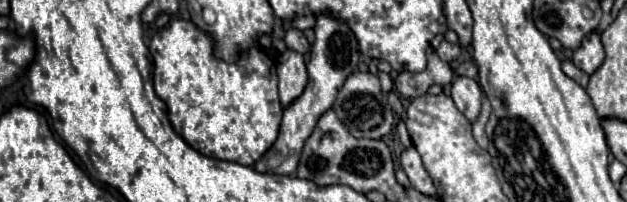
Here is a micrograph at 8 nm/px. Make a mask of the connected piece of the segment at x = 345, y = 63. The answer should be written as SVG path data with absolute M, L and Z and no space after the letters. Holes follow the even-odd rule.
M317 16L315 44L311 46L311 54L309 54L309 62L307 62L309 82L307 82L303 94L299 98L295 98L293 104L289 104L283 110L283 122L281 122L277 142L255 164L255 168L259 172L295 174L305 140L311 136L317 120L333 106L339 88L343 86L345 78L357 70L357 66L359 66L359 48L357 48L355 34L347 28L347 24L343 24L339 20L331 20L331 16ZM271 158L275 158L275 162Z

